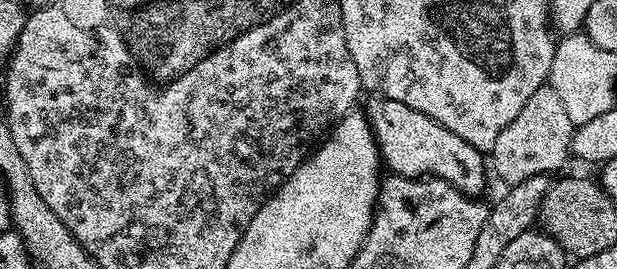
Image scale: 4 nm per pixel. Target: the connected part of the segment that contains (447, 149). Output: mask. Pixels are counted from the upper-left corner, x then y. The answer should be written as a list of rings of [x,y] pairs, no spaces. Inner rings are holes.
[[[383,97],[369,99],[372,100],[366,106],[366,114],[380,147],[383,166],[391,174],[405,175],[411,179],[441,179],[457,187],[466,196],[483,196],[484,182],[489,175],[485,152],[474,149],[470,141],[462,141],[458,133],[446,129],[446,125],[438,125],[438,121],[426,117],[426,113],[418,113],[418,109],[410,109],[410,105],[402,105],[402,101]]]

